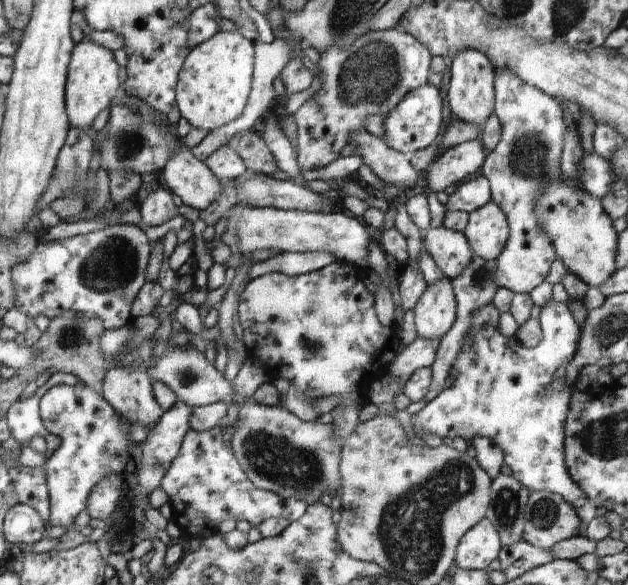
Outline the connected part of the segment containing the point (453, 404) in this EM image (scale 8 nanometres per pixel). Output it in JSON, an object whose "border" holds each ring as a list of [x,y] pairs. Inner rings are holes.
{"border":[[[550,299],[542,308],[540,313],[539,323],[541,326],[541,343],[534,348],[526,348],[524,344],[520,343],[516,338],[508,338],[503,337],[497,329],[499,325],[499,312],[492,306],[485,306],[482,310],[479,310],[477,313],[474,313],[473,319],[473,327],[471,328],[471,333],[469,337],[463,342],[462,350],[456,360],[454,361],[451,375],[453,377],[452,381],[449,381],[449,384],[445,387],[445,389],[435,398],[432,399],[418,414],[413,415],[412,423],[413,428],[416,432],[417,427],[422,427],[425,432],[428,433],[436,433],[436,435],[440,435],[440,437],[450,437],[452,439],[459,436],[461,439],[464,439],[466,442],[471,441],[475,436],[483,436],[491,438],[504,453],[505,463],[512,469],[512,476],[516,481],[519,481],[526,489],[529,491],[534,490],[548,490],[554,494],[558,494],[562,496],[565,500],[567,500],[576,510],[577,514],[582,519],[584,525],[588,522],[592,521],[594,518],[594,503],[593,501],[582,491],[581,486],[570,477],[568,473],[568,469],[566,469],[566,465],[564,462],[564,421],[566,420],[566,415],[569,411],[569,402],[570,402],[570,393],[568,391],[563,390],[560,393],[555,393],[551,391],[550,383],[554,379],[558,379],[558,367],[562,367],[562,365],[567,365],[568,363],[573,362],[573,360],[577,356],[578,343],[580,343],[581,337],[581,329],[578,326],[578,323],[574,320],[570,309],[568,309],[567,303],[558,303],[558,301],[554,301],[554,299]]]}

